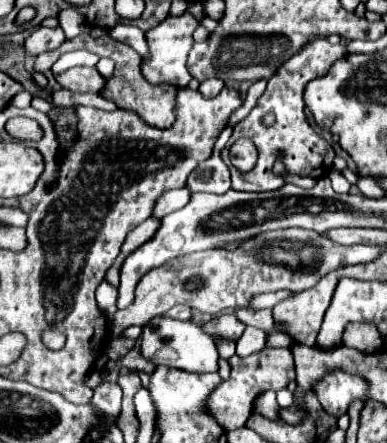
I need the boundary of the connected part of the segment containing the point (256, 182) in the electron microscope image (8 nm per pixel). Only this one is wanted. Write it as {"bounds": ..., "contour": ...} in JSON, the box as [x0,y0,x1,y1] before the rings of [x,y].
{"bounds":[221,37,346,191],"contour":[[[320,37],[320,39],[314,39],[312,43],[308,43],[308,47],[302,47],[300,55],[294,55],[292,59],[288,59],[288,63],[284,63],[284,67],[280,67],[280,71],[276,71],[276,75],[272,75],[272,79],[268,79],[268,87],[262,93],[262,97],[258,99],[256,107],[250,111],[250,115],[246,119],[242,119],[234,127],[234,135],[232,135],[232,141],[238,137],[250,137],[254,141],[254,145],[258,147],[258,163],[256,163],[254,171],[250,171],[250,173],[236,171],[230,165],[229,149],[223,149],[221,152],[221,158],[228,164],[230,173],[232,173],[232,189],[236,189],[236,191],[276,191],[276,187],[284,185],[284,179],[272,171],[276,161],[282,161],[288,173],[306,175],[306,177],[314,177],[314,179],[324,177],[330,171],[332,159],[334,159],[334,149],[308,123],[306,113],[304,113],[302,95],[304,95],[304,87],[312,79],[324,77],[328,73],[328,69],[332,67],[332,63],[344,55],[346,55],[344,45],[340,45],[340,43],[332,45],[332,43],[328,43],[326,37]]]}

